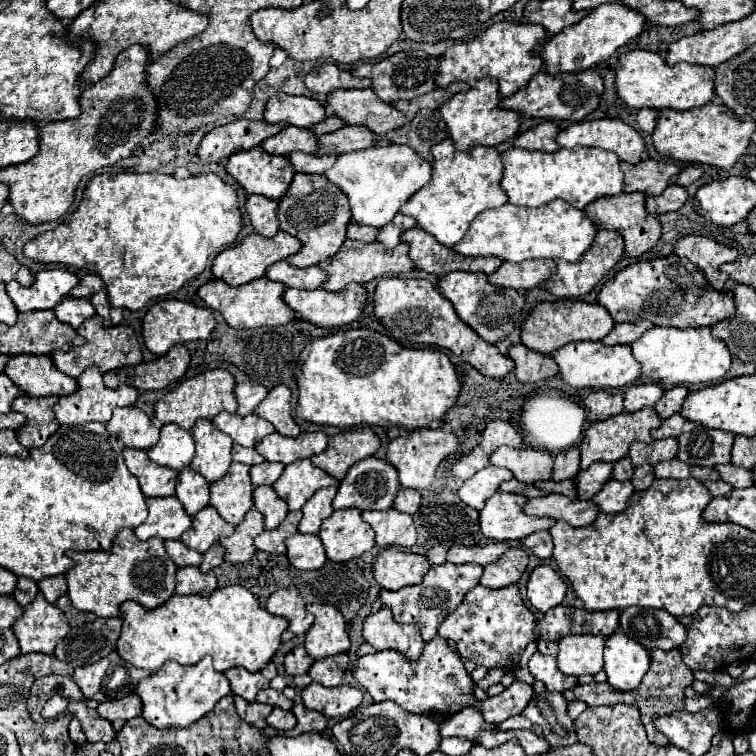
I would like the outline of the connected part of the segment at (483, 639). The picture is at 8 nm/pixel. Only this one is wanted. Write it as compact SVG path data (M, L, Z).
M476 585L464 595L464 601L456 607L456 611L452 611L442 621L442 625L438 627L438 635L456 641L462 657L468 657L476 665L484 665L490 669L494 665L506 667L518 663L526 645L534 641L534 625L536 619L522 603L516 585L508 585L504 589L488 589Z

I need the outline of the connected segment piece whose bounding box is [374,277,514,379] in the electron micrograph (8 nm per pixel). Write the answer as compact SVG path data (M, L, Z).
M402 277L380 279L374 289L374 315L402 345L416 343L450 349L464 363L470 363L476 371L494 379L502 379L514 369L514 361L502 355L494 345L486 343L464 321L460 321L452 303L444 299L440 291L426 279L402 279Z

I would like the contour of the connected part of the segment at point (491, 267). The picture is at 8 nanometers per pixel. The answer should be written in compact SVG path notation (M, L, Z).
M420 227L408 229L400 235L402 241L410 245L410 259L414 261L416 269L434 273L438 277L450 271L476 271L476 273L494 273L502 259L498 257L464 257L454 253L450 247L440 245L430 233L422 231Z

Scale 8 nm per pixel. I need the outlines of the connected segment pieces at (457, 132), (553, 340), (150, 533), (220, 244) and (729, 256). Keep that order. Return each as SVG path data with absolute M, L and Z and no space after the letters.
M484 77L480 81L474 83L474 87L470 87L470 91L466 93L456 93L452 95L442 107L440 113L446 121L446 129L450 133L450 139L454 141L456 149L464 151L476 145L484 145L484 147L494 147L506 139L516 137L518 129L520 129L520 121L518 121L518 113L516 111L504 111L498 107L500 101L500 93L498 93L498 81L492 77Z
M570 299L542 301L536 307L532 307L530 315L522 321L520 339L528 349L550 355L558 347L564 347L566 343L572 343L572 341L600 341L612 331L612 327L614 327L614 321L610 313L598 303L570 301Z
M176 497L164 499L146 499L148 519L134 529L140 541L148 541L150 537L160 539L180 539L184 531L190 529L192 519L182 509L182 503Z
M120 173L120 175L94 175L90 177L88 185L86 185L86 191L84 191L84 199L82 203L78 205L78 209L74 213L70 213L66 217L66 221L62 221L56 229L50 229L38 237L34 237L32 241L28 241L24 245L24 255L34 259L34 261L40 261L40 263L64 263L68 267L76 267L76 269L88 269L92 273L98 273L100 279L104 281L106 285L106 291L108 291L108 303L112 307L122 307L122 309L130 309L130 311L138 311L142 309L148 301L152 299L158 299L158 297L164 297L172 291L178 291L188 279L192 277L198 277L208 261L218 253L218 251L224 251L226 247L230 247L238 233L242 229L242 217L240 217L240 209L238 209L238 197L236 197L236 189L230 187L228 183L224 183L218 175L214 173L206 173L206 175L196 175L196 177L188 177L188 179L174 179L172 175L158 175L158 173L144 173L144 175L138 175L138 173Z
M686 235L686 237L678 239L678 243L674 245L674 253L678 257L690 259L706 275L708 283L716 291L722 291L724 283L728 281L728 275L720 273L718 267L722 263L730 263L730 261L738 259L736 249L720 245L708 237L698 237L698 235Z

